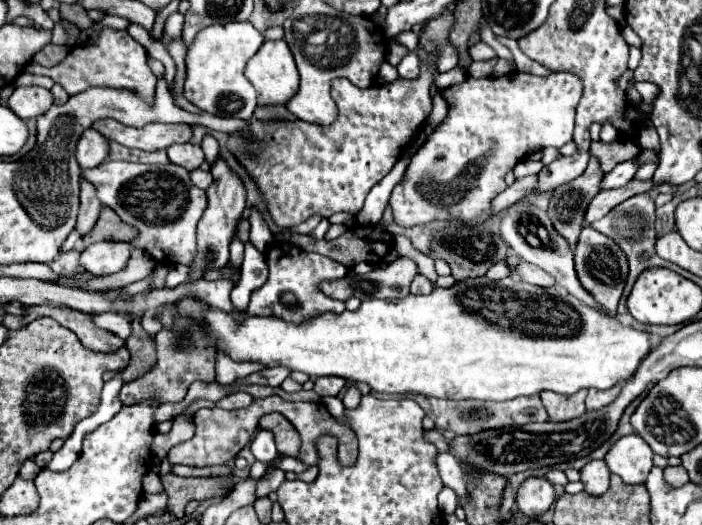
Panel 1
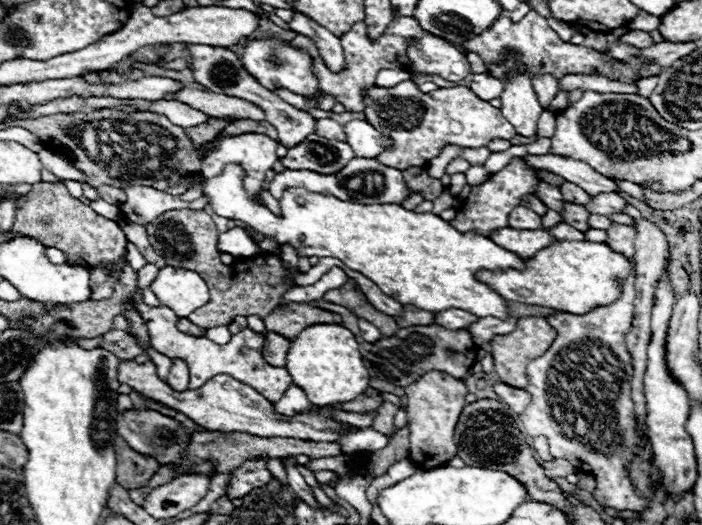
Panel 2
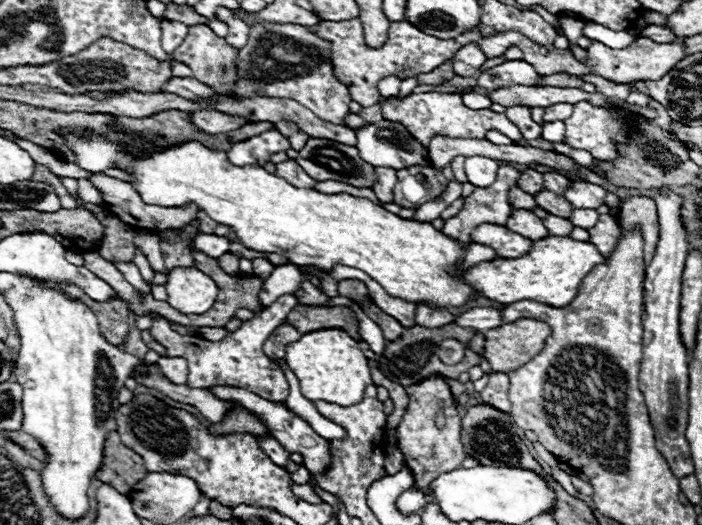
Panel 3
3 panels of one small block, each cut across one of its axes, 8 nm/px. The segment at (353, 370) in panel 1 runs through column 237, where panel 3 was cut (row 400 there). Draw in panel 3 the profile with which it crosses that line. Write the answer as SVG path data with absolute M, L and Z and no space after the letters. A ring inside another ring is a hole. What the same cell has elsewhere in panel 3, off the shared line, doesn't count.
M324 328L304 334L300 340L286 346L286 364L296 374L300 382L300 392L304 398L316 402L334 402L340 406L358 404L362 400L364 388L372 384L370 368L366 356L360 352L358 342L350 338L340 328Z

